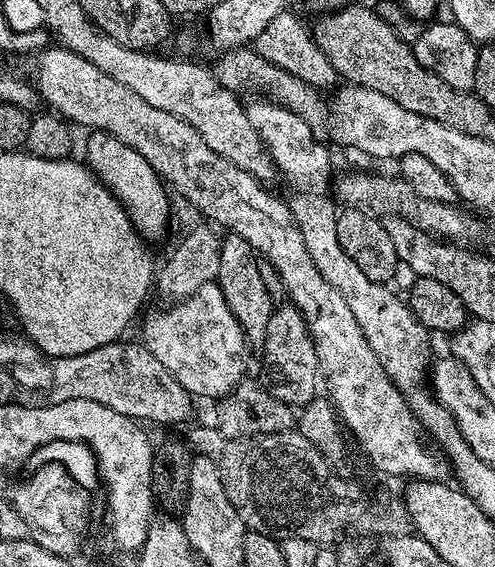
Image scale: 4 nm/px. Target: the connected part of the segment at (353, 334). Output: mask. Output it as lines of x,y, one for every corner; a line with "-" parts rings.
50,46
45,51
36,53
35,60
37,69
31,77
32,83
37,89
38,97
42,101
46,100
53,107
50,109
54,113
60,114
70,125
82,124
85,130
105,131
114,136
117,144
126,144
139,150
139,154
143,154
143,158
151,162
151,166
157,169
161,179
174,193
177,191
183,199
189,200
195,211
206,216
202,216
206,221
217,226
222,224
223,227
229,228
225,230
232,235
246,239
258,257
276,270
285,287
286,297
296,305
307,322
309,333
315,342
317,367
323,377
324,387
325,384
329,387
328,399
333,401
338,415
352,437
354,434
361,442
370,462
389,476
448,481
451,476
448,459
442,458
432,447
425,448
426,441
423,439
417,417
383,370
379,358
375,358
375,350
371,350
367,338
363,338
363,330
359,330
359,322
355,322
355,314
351,314
351,306
347,306
343,294
339,294
339,290
335,290
335,286
331,286
331,282
327,282
327,278
319,272
319,266
315,266
307,250
307,242
303,242
303,234
293,221
293,212
288,203
284,199
281,201
279,197
272,196
265,189
268,187
262,181
256,180
250,172
235,166
235,162
231,162
223,154
211,150
211,146
207,146
207,142
203,140
199,130
195,130
195,126
191,126
183,118
177,118
175,114
169,114
167,110
151,106
145,99
139,98
135,90
127,90
123,82
115,82
111,74
103,74
99,66
75,54
67,46

